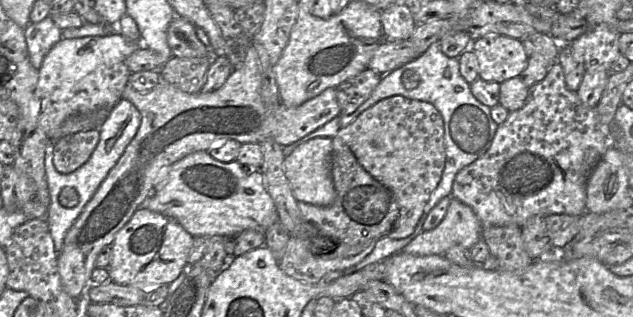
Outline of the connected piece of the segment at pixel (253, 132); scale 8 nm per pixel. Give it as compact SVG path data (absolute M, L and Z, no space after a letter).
M250 44L244 62L233 70L224 85L213 92L189 94L176 86L162 81L151 91L141 93L128 84L123 99L130 101L141 114L139 130L125 149L125 152L101 183L91 200L68 231L64 245L57 257L58 271L64 290L75 300L79 300L91 285L91 277L96 267L96 258L105 246L112 245L116 234L128 223L143 201L154 191L164 178L167 170L185 156L209 151L222 146L227 140L240 144L261 143L273 138L281 146L287 146L320 128L341 114L335 88L327 88L319 95L296 107L280 103L275 109L268 109L261 97L261 67L256 49Z

